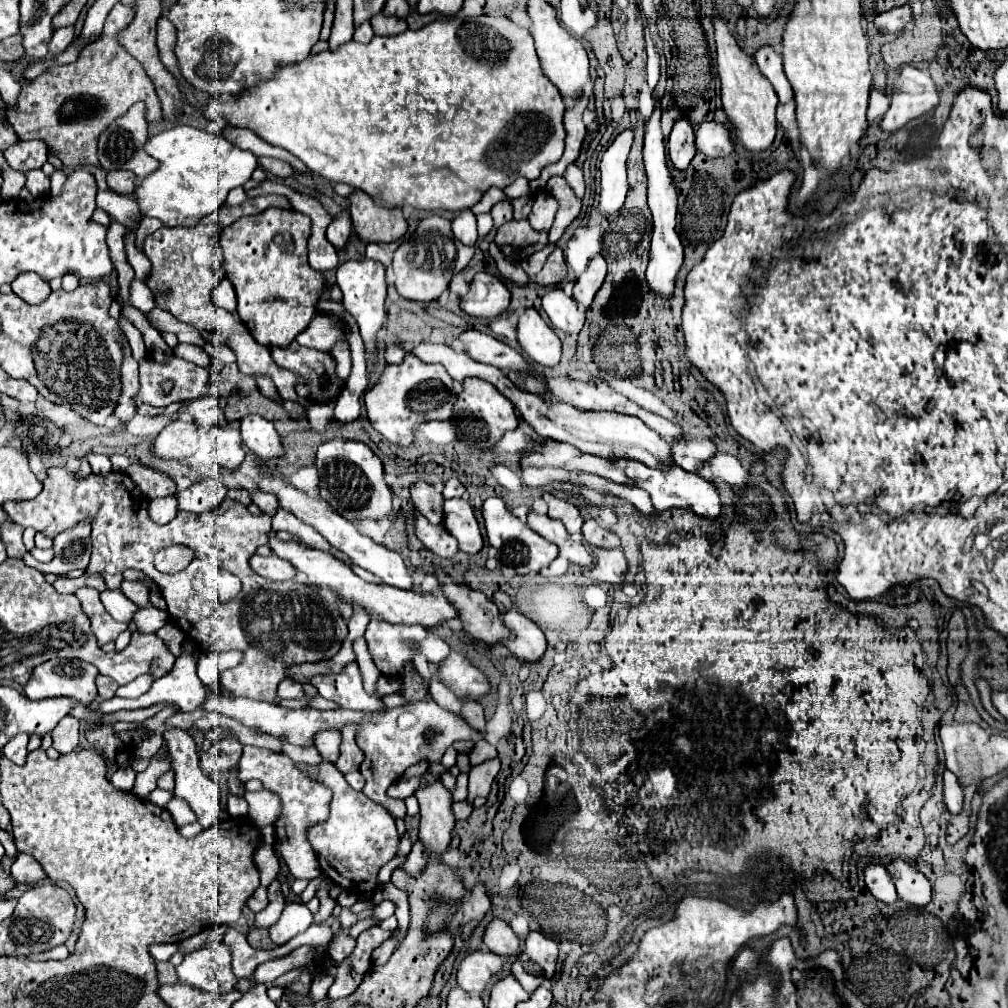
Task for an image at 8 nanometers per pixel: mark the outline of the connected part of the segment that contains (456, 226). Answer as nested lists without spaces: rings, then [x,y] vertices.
[[[461,211],[457,219],[453,219],[453,233],[463,245],[475,245],[477,243],[477,223],[475,215],[471,211]]]

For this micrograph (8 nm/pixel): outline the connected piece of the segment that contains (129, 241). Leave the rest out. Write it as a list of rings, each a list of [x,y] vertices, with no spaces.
[[[127,235],[125,251],[127,260],[135,272],[135,277],[144,281],[151,271],[151,262],[144,253],[137,249],[135,243],[133,243],[133,235]]]

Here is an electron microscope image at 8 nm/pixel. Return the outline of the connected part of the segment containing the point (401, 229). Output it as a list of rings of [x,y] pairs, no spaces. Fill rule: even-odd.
[[[355,191],[351,195],[349,211],[353,217],[355,235],[365,243],[393,243],[409,229],[401,209],[377,207],[363,191]]]

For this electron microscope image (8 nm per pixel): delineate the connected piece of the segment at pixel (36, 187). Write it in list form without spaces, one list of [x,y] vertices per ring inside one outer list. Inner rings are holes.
[[[35,169],[35,171],[29,171],[27,173],[27,183],[25,187],[29,189],[29,193],[39,199],[39,197],[47,197],[49,195],[49,187],[51,187],[51,181],[49,177],[41,171],[41,169]]]

